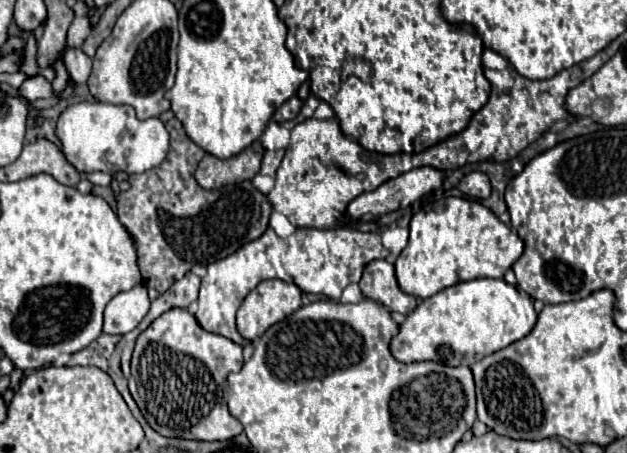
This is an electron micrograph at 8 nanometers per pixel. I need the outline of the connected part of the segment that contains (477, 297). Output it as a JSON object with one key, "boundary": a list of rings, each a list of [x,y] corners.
{"boundary":[[[477,278],[459,282],[419,302],[419,306],[405,316],[397,336],[389,348],[399,362],[433,360],[445,366],[473,364],[497,350],[527,336],[537,322],[533,302],[505,280]]]}

